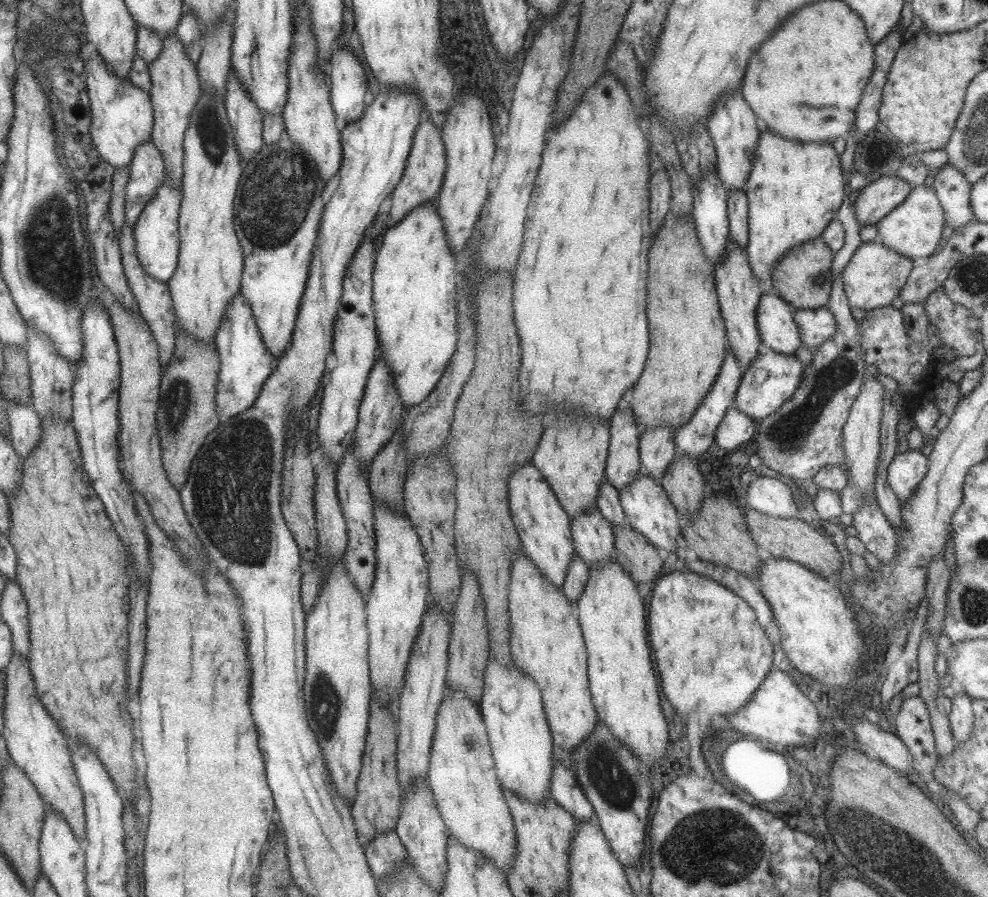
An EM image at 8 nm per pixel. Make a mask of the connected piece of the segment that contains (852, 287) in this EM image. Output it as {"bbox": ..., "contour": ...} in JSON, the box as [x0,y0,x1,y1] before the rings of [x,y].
{"bbox":[841,239,913,310],"contour":[[[877,239],[862,242],[847,260],[845,268],[841,270],[843,294],[851,307],[869,310],[887,306],[899,294],[911,268],[913,268],[913,259],[888,249],[877,242]]]}

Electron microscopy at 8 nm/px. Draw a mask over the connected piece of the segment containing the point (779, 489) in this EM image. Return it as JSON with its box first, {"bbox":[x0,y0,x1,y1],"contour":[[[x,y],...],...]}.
{"bbox":[744,476,797,518],"contour":[[[767,476],[757,477],[744,493],[745,506],[779,518],[797,518],[797,506],[787,482]]]}

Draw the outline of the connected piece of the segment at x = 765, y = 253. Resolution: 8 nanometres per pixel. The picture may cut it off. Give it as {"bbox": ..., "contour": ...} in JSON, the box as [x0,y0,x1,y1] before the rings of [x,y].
{"bbox":[744,128,845,293],"contour":[[[761,128],[744,193],[748,202],[747,260],[763,293],[775,293],[771,286],[773,264],[787,250],[819,238],[823,228],[836,218],[845,194],[841,173],[839,155],[829,144],[787,140]]]}

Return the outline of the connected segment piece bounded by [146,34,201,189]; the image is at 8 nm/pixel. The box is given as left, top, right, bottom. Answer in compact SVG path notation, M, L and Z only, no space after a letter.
M175 34L161 37L163 48L159 50L157 58L153 62L147 62L146 67L151 80L151 88L148 90L150 103L152 104L153 126L151 136L153 144L159 150L165 167L166 180L171 186L181 189L182 186L182 160L183 160L183 132L187 128L187 118L199 98L200 83L196 72L196 64L193 64L183 44L175 38Z

